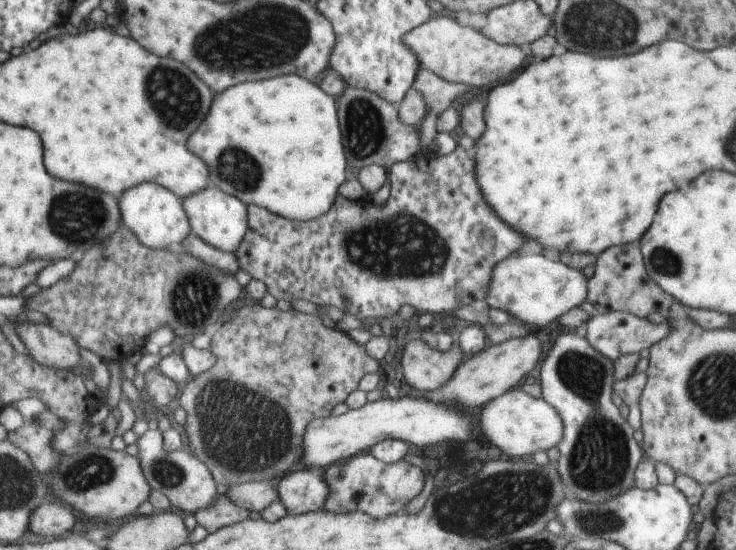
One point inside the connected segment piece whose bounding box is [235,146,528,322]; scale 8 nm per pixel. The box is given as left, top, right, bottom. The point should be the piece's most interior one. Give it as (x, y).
(432, 245)

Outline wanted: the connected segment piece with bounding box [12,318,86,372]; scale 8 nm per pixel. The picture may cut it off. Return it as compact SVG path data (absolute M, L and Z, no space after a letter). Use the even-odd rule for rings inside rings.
M12 319L15 331L32 360L52 368L81 372L86 363L80 356L80 345L67 332L45 324L32 324Z

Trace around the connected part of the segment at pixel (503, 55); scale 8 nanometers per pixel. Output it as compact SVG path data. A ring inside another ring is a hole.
M448 14L430 18L428 22L404 34L402 40L404 46L408 46L412 54L416 54L420 62L418 70L429 70L446 82L470 84L476 93L491 88L499 81L508 80L514 70L522 68L525 58L519 46L502 46L491 38L486 38L480 30L462 26L458 17Z

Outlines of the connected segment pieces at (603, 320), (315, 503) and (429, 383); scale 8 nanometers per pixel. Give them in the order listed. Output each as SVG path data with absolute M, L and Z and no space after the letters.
M606 311L587 320L585 337L594 350L601 352L611 361L615 361L622 355L636 354L644 348L650 348L655 342L666 338L668 334L670 334L669 322L652 324L646 318L641 319L624 311Z
M295 469L278 484L278 502L284 504L288 516L308 514L322 509L330 494L322 470Z
M416 339L404 346L400 365L406 383L426 393L444 386L465 358L459 342L454 342L450 350L442 351Z

